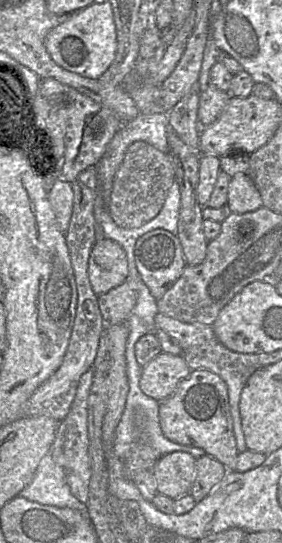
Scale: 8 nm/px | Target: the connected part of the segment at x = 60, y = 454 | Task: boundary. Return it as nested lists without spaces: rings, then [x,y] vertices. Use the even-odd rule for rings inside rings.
[[[59,422],[56,436],[41,459],[33,480],[19,494],[29,501],[86,513],[86,505],[73,496],[64,472],[64,423]]]

